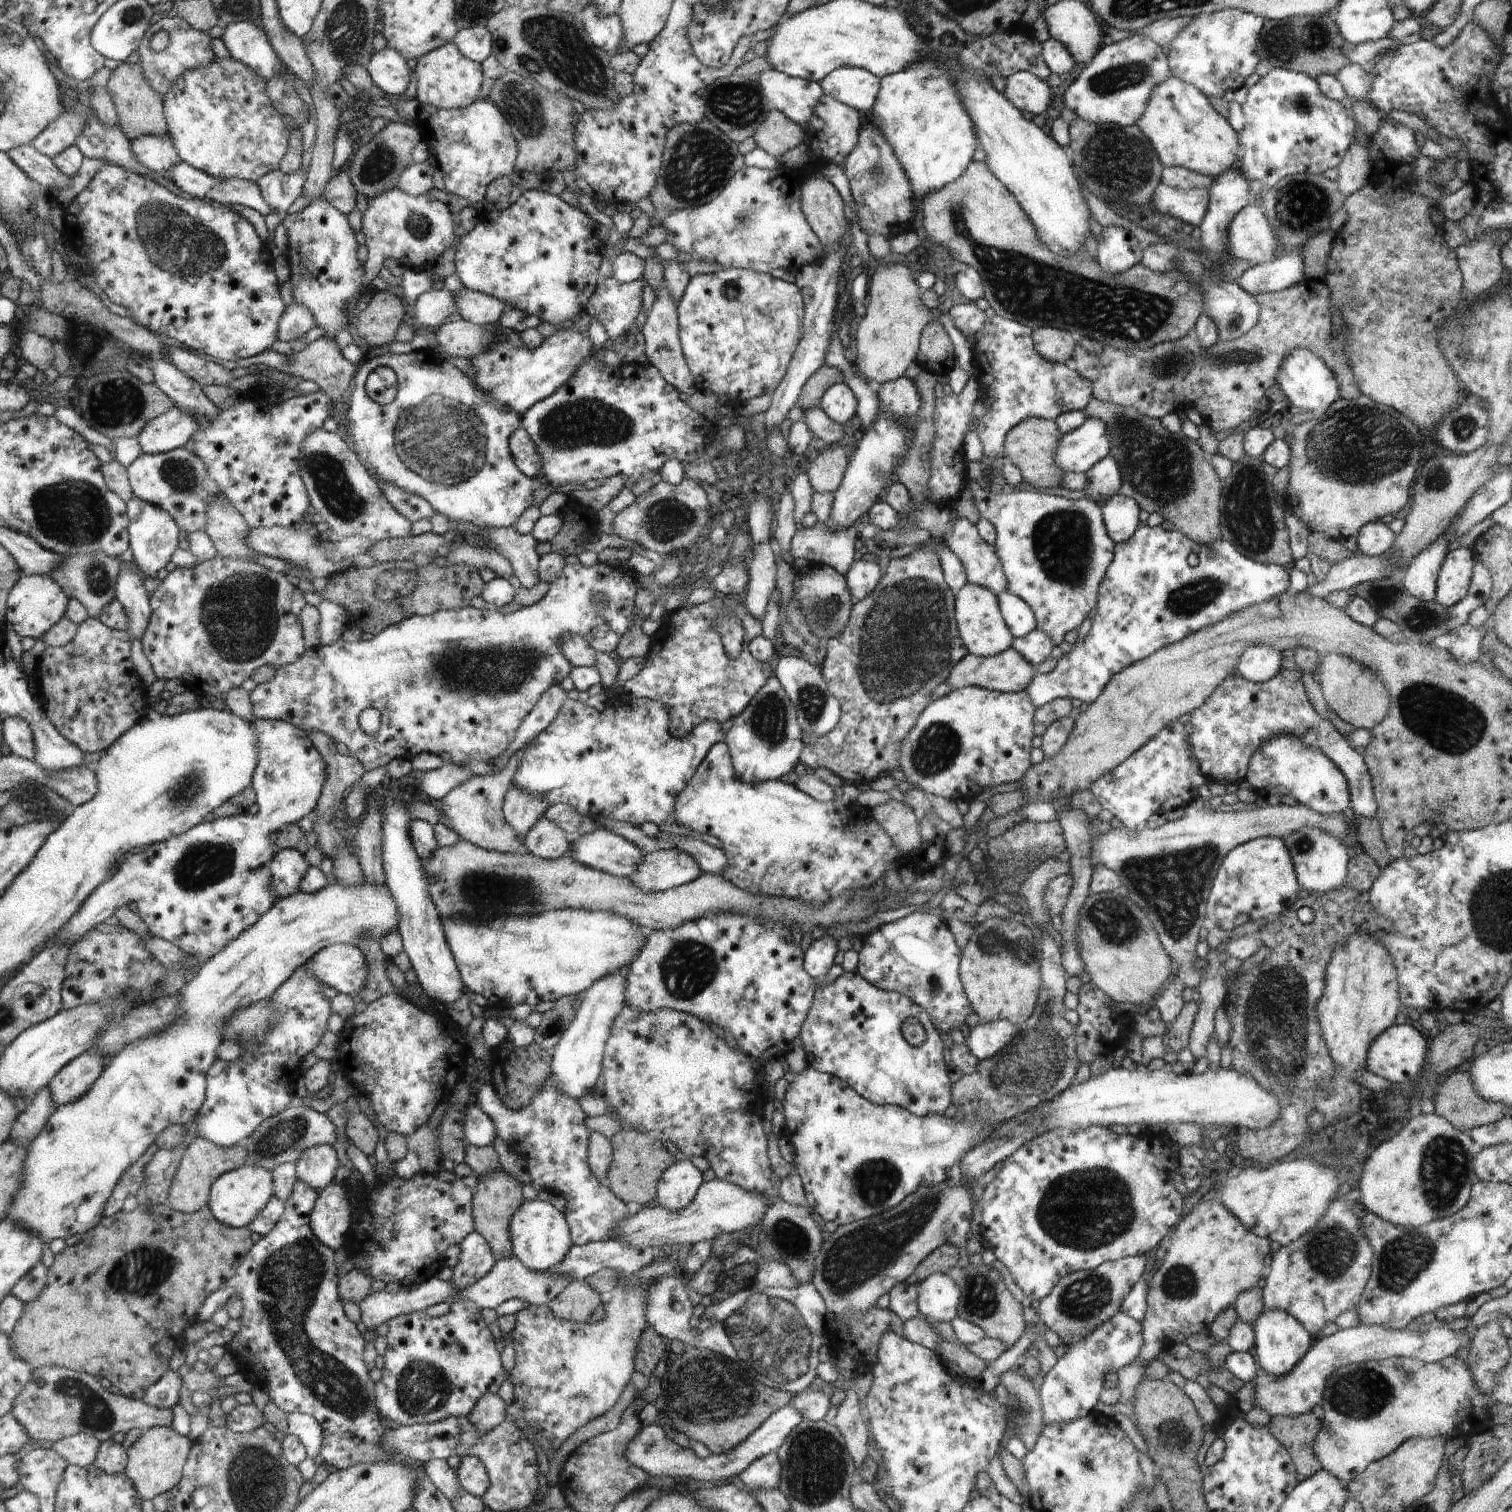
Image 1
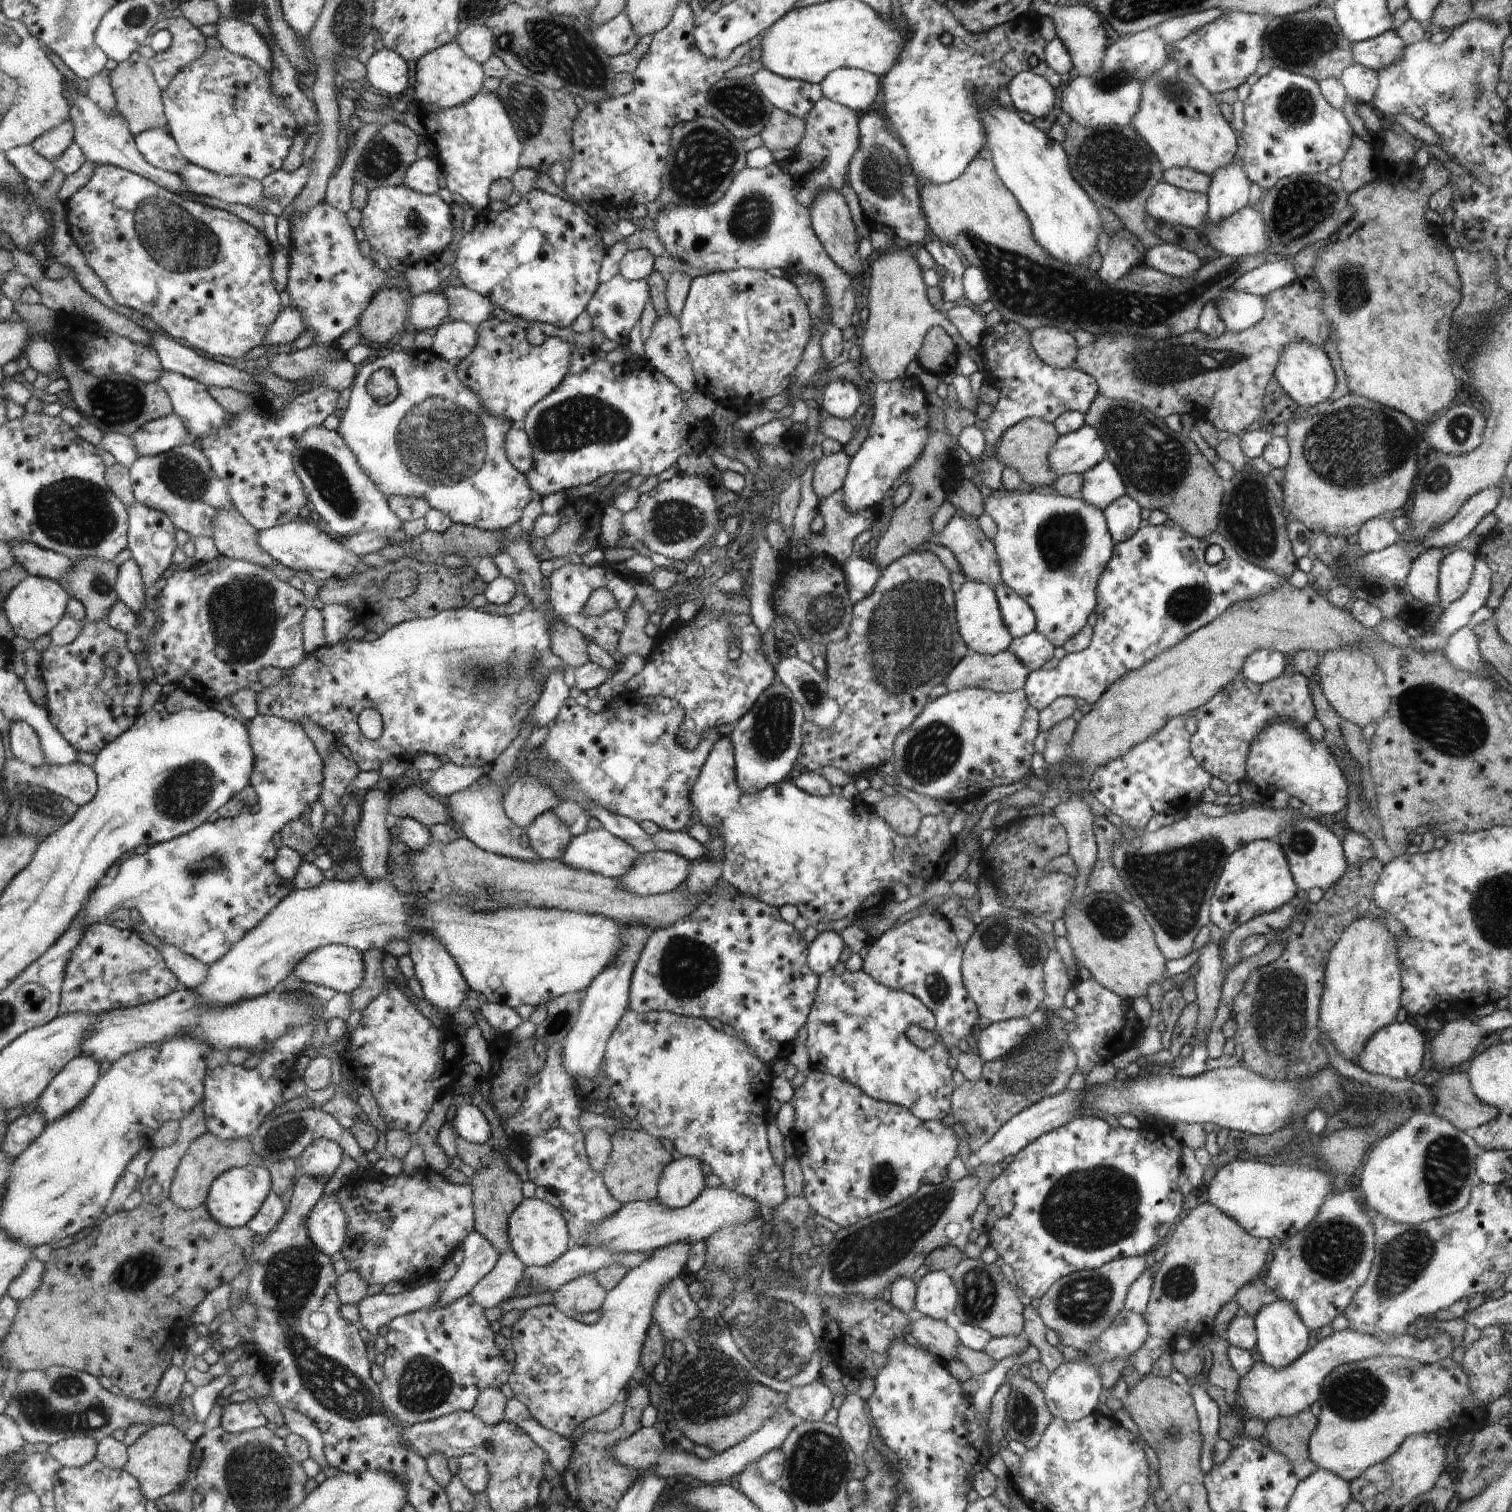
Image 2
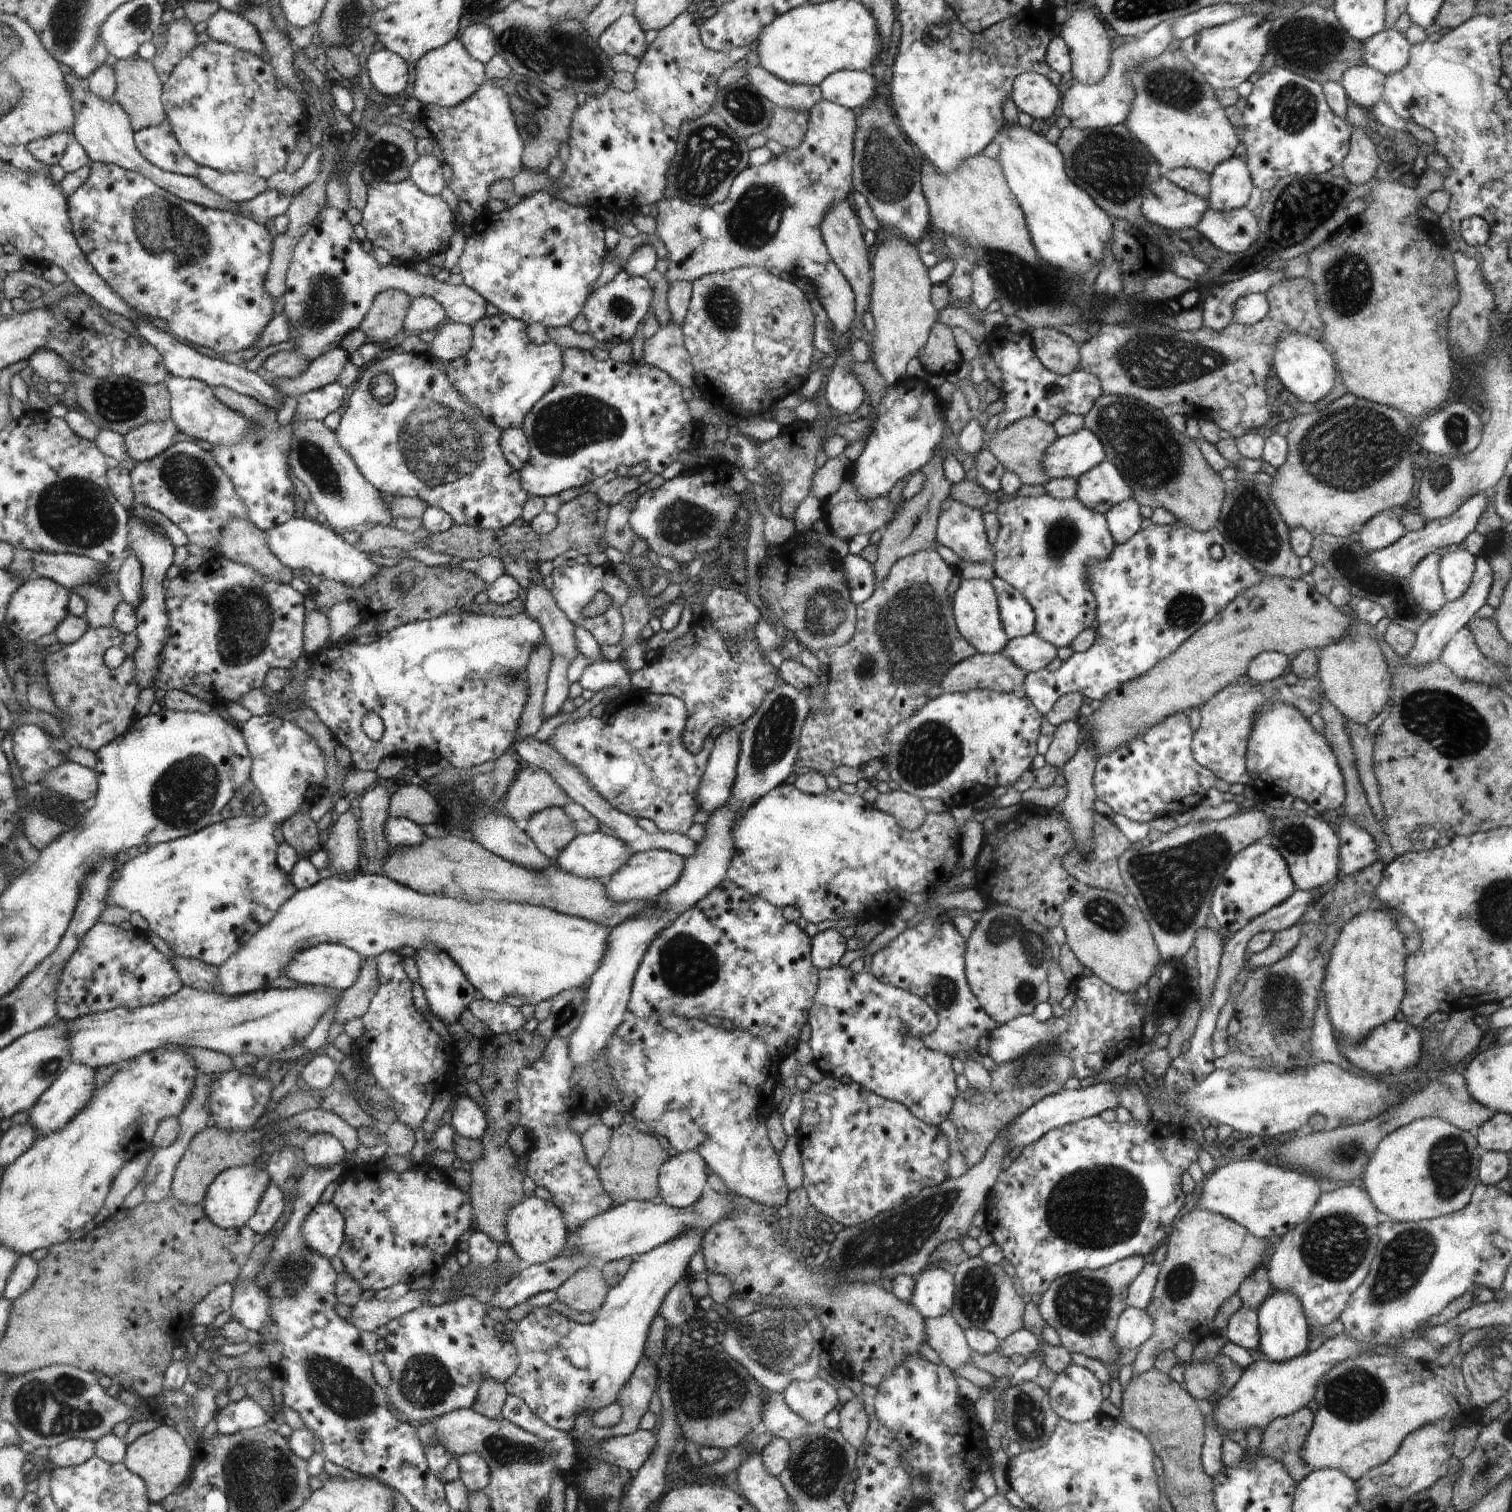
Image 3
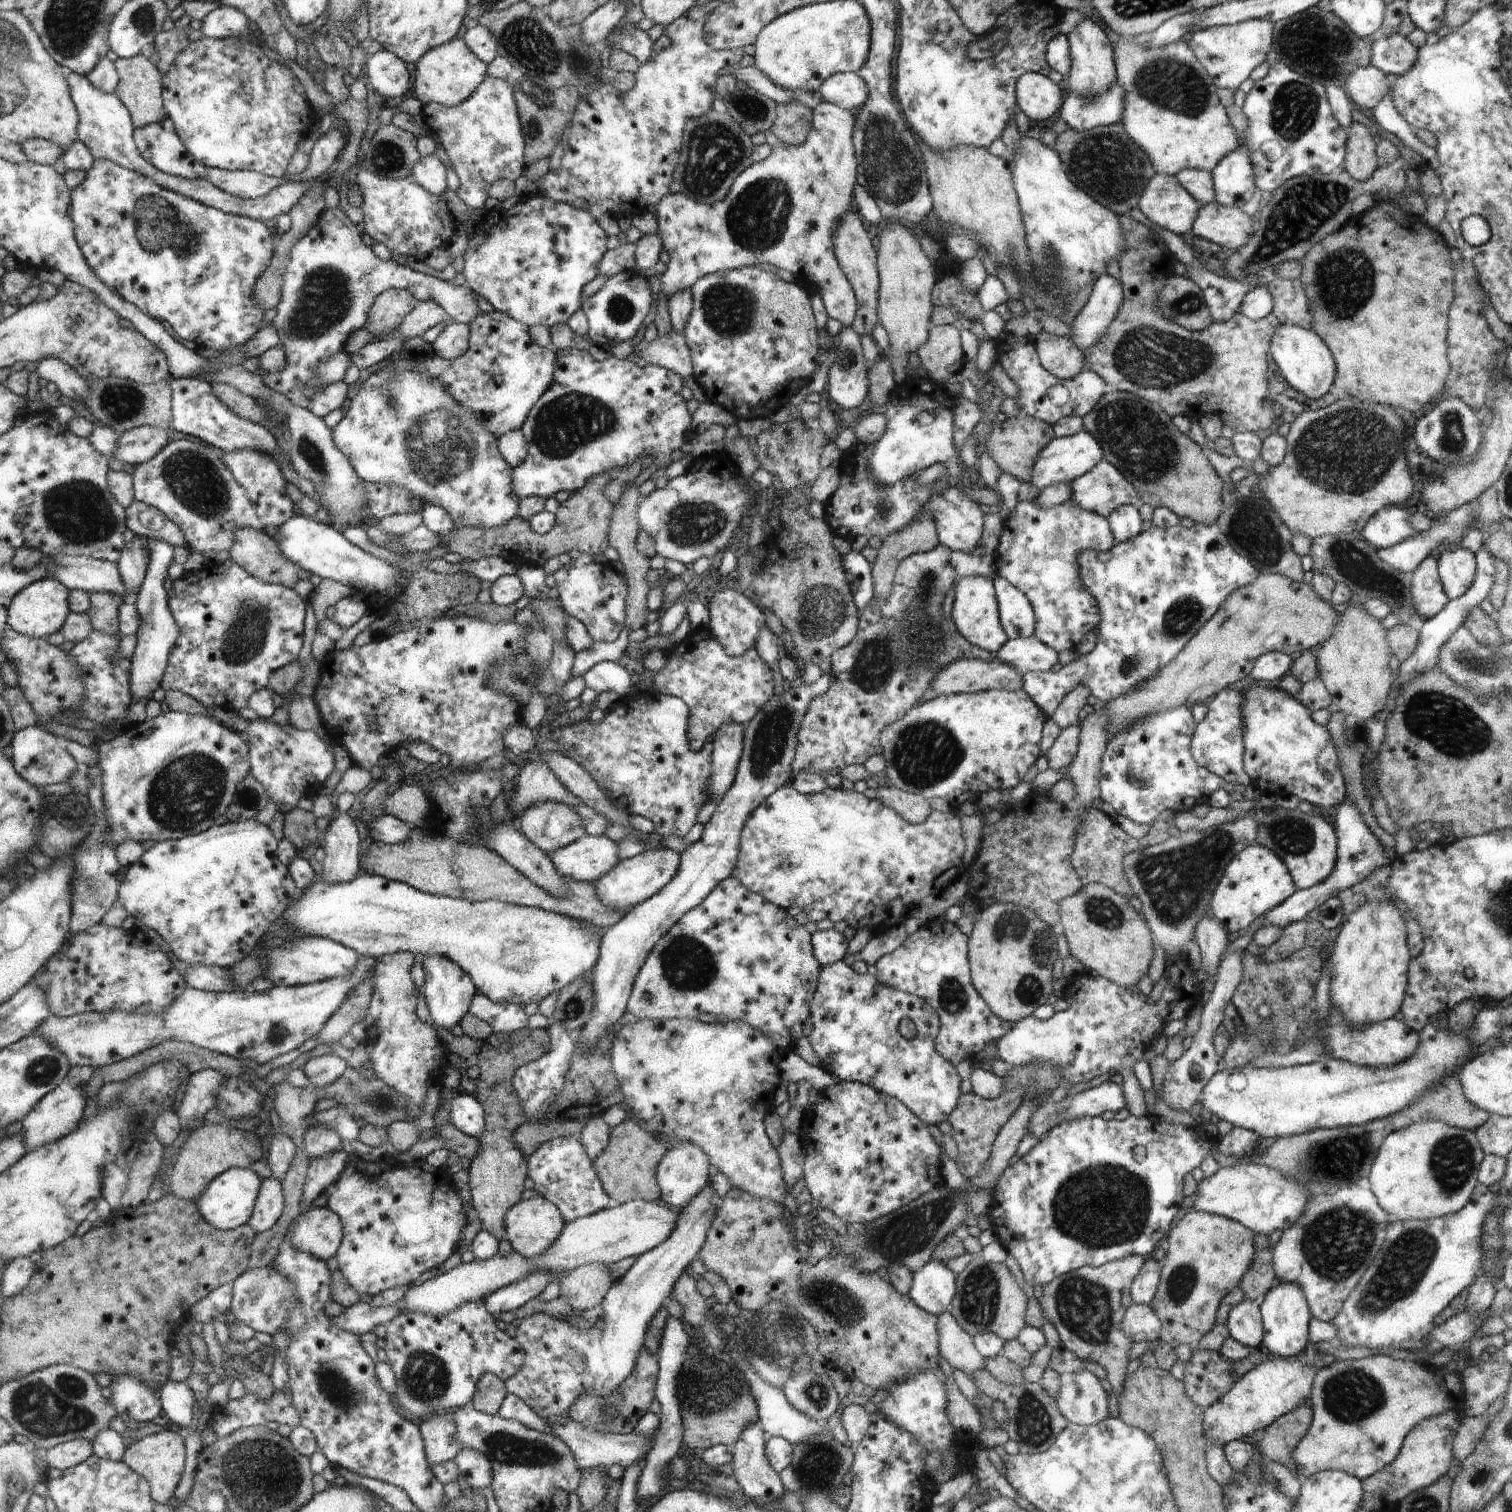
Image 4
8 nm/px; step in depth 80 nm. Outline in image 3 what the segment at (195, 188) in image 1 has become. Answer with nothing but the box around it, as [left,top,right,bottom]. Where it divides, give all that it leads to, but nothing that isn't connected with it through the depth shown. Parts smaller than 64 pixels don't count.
[197,167,267,203]

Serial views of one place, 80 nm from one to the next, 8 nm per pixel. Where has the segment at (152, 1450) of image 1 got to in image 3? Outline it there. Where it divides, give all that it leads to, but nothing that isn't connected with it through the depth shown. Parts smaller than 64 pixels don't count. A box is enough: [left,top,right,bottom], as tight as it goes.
[125,1422,195,1503]

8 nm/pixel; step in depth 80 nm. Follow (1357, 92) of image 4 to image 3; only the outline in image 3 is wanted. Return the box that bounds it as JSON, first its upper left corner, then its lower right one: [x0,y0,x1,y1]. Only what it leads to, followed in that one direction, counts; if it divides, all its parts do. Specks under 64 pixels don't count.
[1341,64,1385,109]

